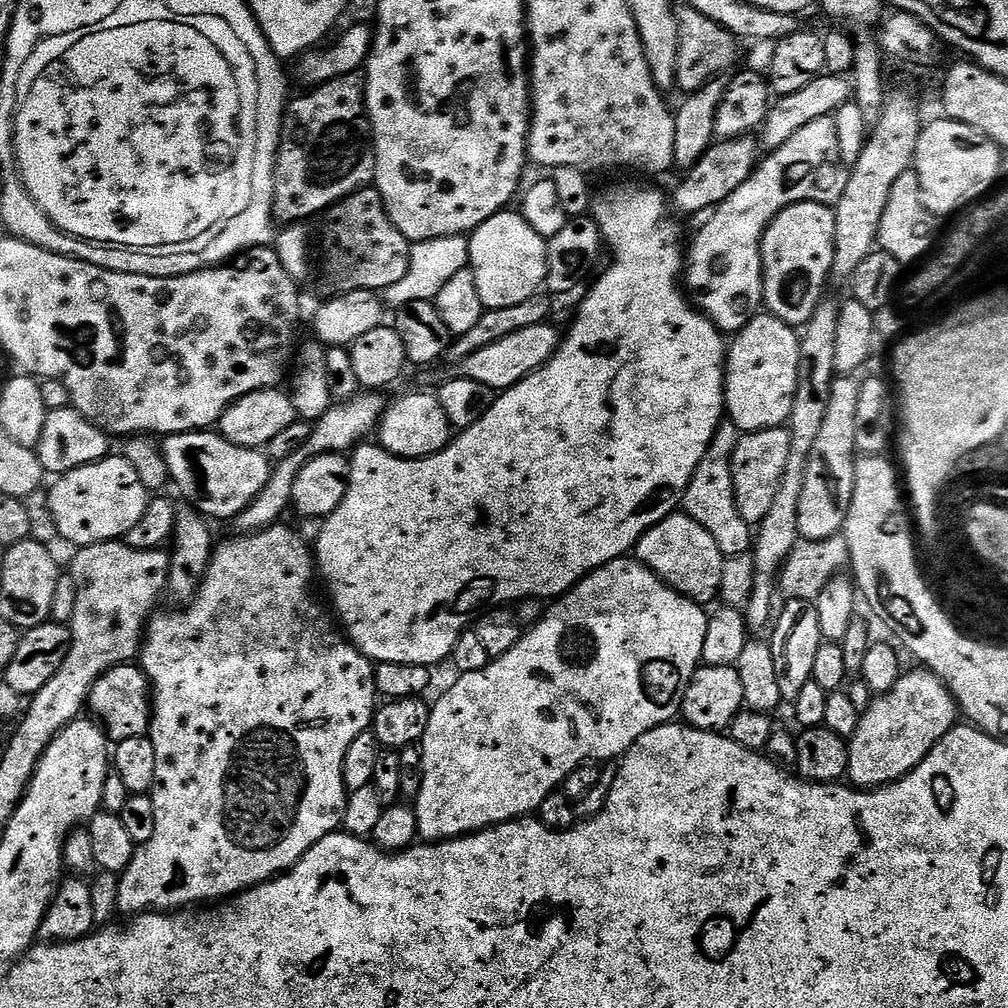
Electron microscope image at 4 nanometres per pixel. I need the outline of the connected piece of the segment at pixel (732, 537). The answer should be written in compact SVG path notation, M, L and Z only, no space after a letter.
M727 418L720 421L710 446L706 446L702 462L698 462L698 470L694 470L694 478L690 478L686 486L682 501L683 512L709 532L725 558L747 556L754 547L753 525L747 524L742 514L738 514L738 502L734 498L732 459L741 435L734 421Z

